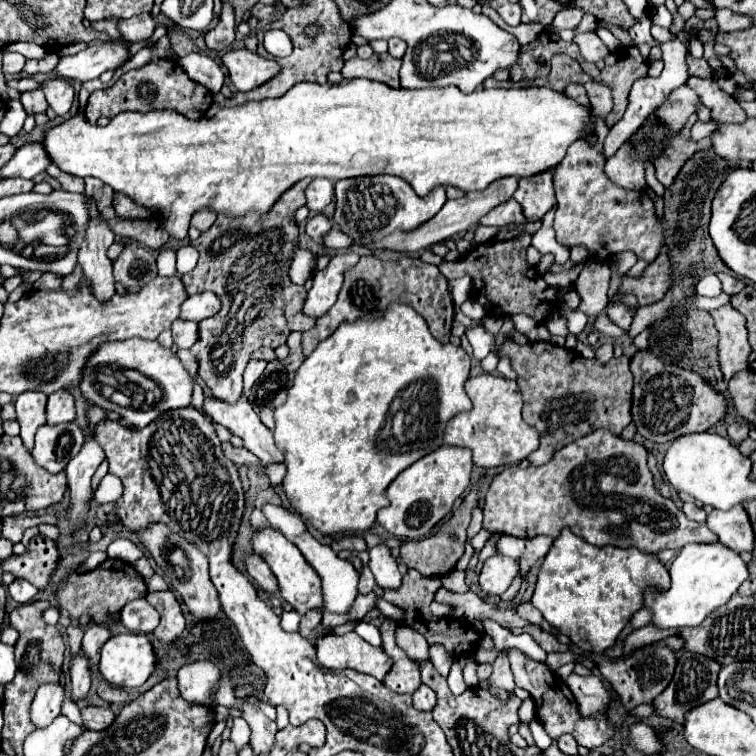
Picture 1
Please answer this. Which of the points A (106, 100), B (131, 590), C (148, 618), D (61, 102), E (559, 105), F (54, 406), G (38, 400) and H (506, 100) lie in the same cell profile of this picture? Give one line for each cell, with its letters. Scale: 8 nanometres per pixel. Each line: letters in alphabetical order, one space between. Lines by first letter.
A
B
C
D
E H
F
G

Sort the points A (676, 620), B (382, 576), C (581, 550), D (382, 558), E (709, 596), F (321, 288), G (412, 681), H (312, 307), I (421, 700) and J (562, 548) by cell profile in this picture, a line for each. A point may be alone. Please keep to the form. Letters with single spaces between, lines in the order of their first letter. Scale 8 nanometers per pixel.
A E
B D
C J
F H
G
I

